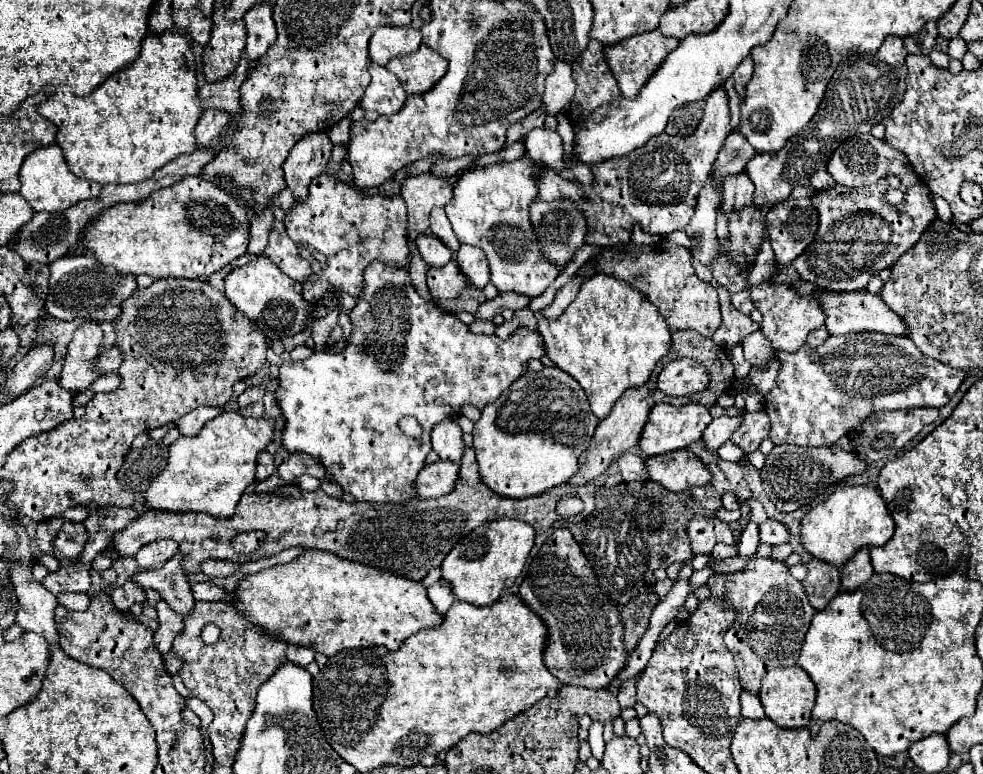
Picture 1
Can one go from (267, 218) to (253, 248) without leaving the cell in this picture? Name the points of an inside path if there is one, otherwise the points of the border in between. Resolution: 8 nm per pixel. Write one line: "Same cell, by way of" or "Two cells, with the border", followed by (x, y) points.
Same cell, by way of (263, 234)

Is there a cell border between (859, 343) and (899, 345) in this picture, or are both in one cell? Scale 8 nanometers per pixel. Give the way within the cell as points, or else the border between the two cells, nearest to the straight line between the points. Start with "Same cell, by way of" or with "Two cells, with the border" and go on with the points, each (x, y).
Same cell, by way of (886, 349)

